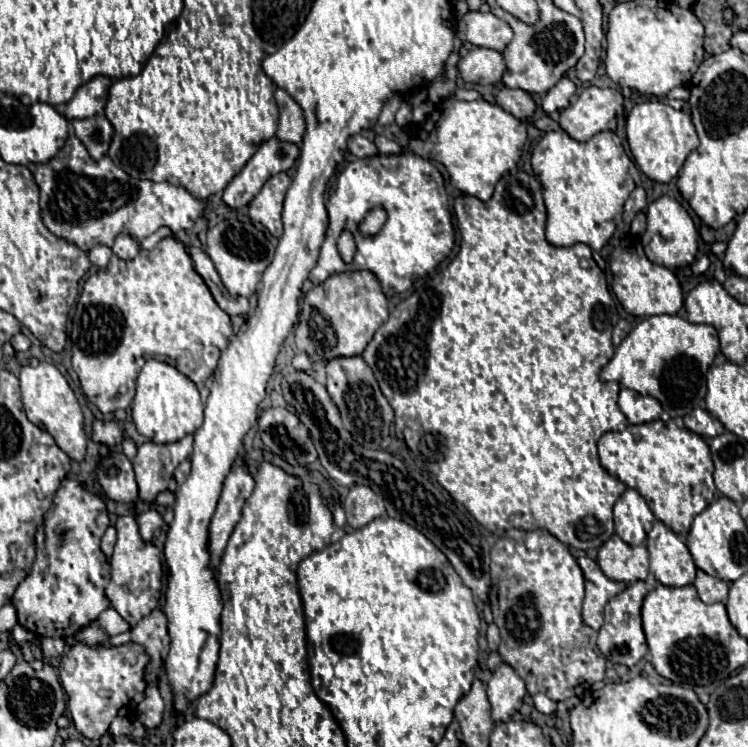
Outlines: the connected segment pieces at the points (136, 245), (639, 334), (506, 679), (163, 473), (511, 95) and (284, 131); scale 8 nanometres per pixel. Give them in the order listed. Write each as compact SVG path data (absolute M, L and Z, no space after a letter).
M116 238L112 252L122 260L134 260L140 250L140 242L132 238Z
M680 316L644 318L618 346L614 358L602 368L600 378L656 398L670 418L686 416L704 402L706 372L720 350L718 332L708 324L692 324Z
M500 664L488 682L488 700L492 704L492 720L506 722L516 714L524 702L524 680L508 666Z
M186 436L174 444L144 442L132 460L140 498L144 502L154 502L160 492L168 490L174 468L188 458L192 452L192 436Z
M502 88L496 96L496 102L508 110L512 116L516 116L518 120L528 120L532 118L534 110L536 110L536 102L532 100L532 96L524 90L516 90L516 88Z
M280 88L274 92L274 98L276 98L278 108L280 108L280 122L278 122L276 138L282 140L282 142L300 144L302 136L304 136L304 130L306 130L300 106Z

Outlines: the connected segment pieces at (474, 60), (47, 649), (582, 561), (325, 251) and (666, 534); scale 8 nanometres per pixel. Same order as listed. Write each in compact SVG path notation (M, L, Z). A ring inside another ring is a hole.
M474 46L466 52L466 56L462 54L458 70L466 82L490 86L502 80L502 74L506 72L506 60L498 50Z
M42 638L42 654L46 658L56 658L56 656L62 656L64 652L64 642L62 640L56 640L56 638Z
M580 556L578 564L586 580L586 598L584 598L584 608L582 608L584 624L588 624L594 630L600 630L600 626L604 624L604 606L610 598L624 590L626 584L604 576L600 566L588 556Z
M406 152L392 156L376 154L372 158L350 162L340 172L336 190L328 196L326 210L328 210L326 238L320 248L318 262L310 272L310 280L314 284L324 282L324 278L328 278L334 272L350 270L340 258L336 246L338 236L344 230L348 230L356 242L356 254L350 264L352 270L360 268L372 270L378 276L380 286L388 298L408 290L416 278L432 272L454 248L456 234L452 226L452 214L448 206L444 178L432 160L420 158L416 154L406 154ZM352 204L360 204L362 212L370 210L372 206L382 206L386 210L388 220L378 236L364 238L358 232L356 220L360 220L362 214L358 214L358 218L352 218L350 216Z
M654 520L646 546L650 552L650 572L664 586L688 586L696 578L696 564L686 544L660 520Z

